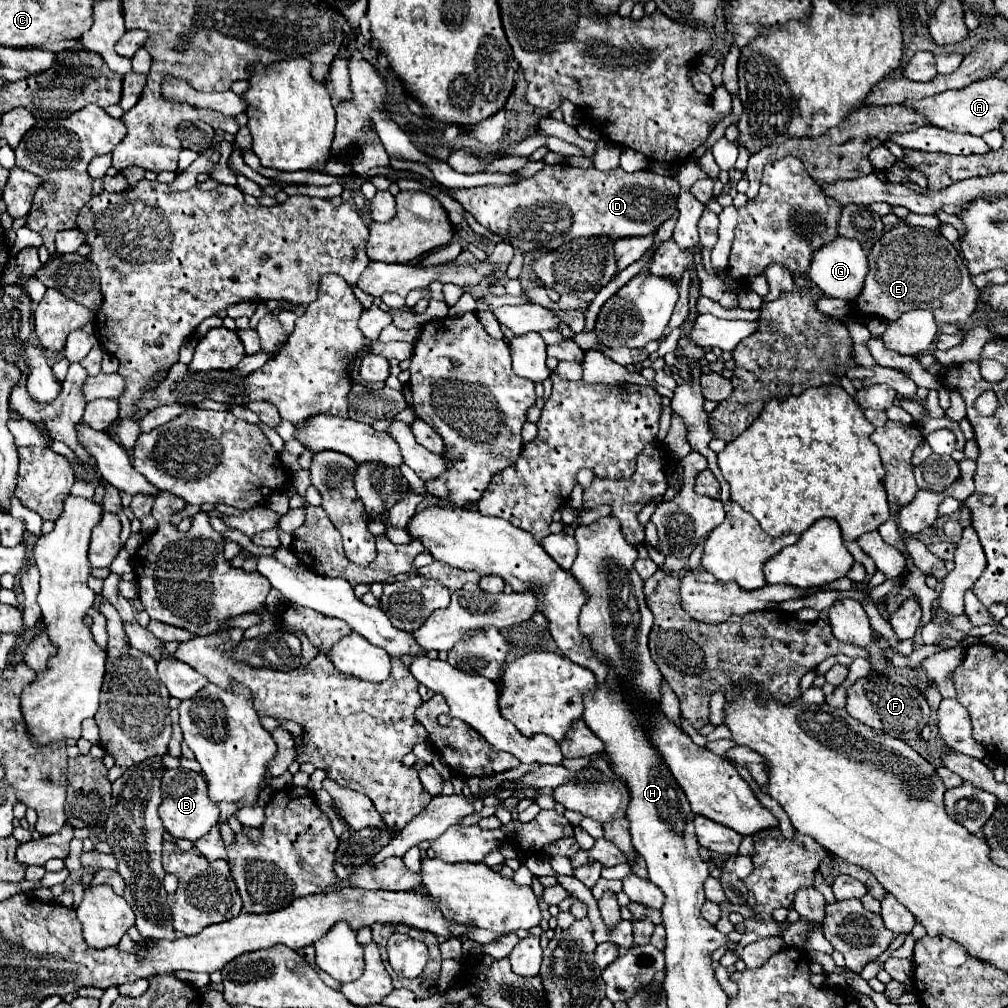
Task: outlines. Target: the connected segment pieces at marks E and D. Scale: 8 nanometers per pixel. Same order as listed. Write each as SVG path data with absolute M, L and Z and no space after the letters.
M898 224L892 230L888 230L880 242L876 242L870 248L868 254L868 278L864 282L864 290L860 292L860 298L856 302L850 302L850 308L858 316L880 316L888 322L900 318L900 314L912 310L912 308L924 308L930 310L936 318L936 322L956 322L966 324L970 316L974 314L976 302L978 302L978 288L970 280L970 272L966 264L962 262L958 250L938 232L938 230L928 230L922 226L906 226Z
M568 164L544 166L534 176L510 184L510 186L478 186L478 188L448 188L448 194L468 210L482 226L490 232L498 232L506 242L522 252L528 250L556 250L558 246L576 240L580 236L648 236L658 230L658 226L668 220L676 210L676 200L680 194L680 184L672 176L660 176L650 170L640 170L634 174L624 172L622 168L600 172L596 168L574 168Z

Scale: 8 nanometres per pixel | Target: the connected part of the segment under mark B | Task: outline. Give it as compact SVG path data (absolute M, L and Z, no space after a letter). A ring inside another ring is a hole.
M174 768L174 770L166 770L162 776L162 804L158 808L158 814L162 818L164 830L168 834L172 834L174 838L186 838L186 840L198 840L204 834L208 834L208 830L212 826L218 824L220 818L220 808L216 802L212 802L208 798L208 790L206 790L206 782L202 780L202 776L198 772L192 770L184 770L184 768Z

